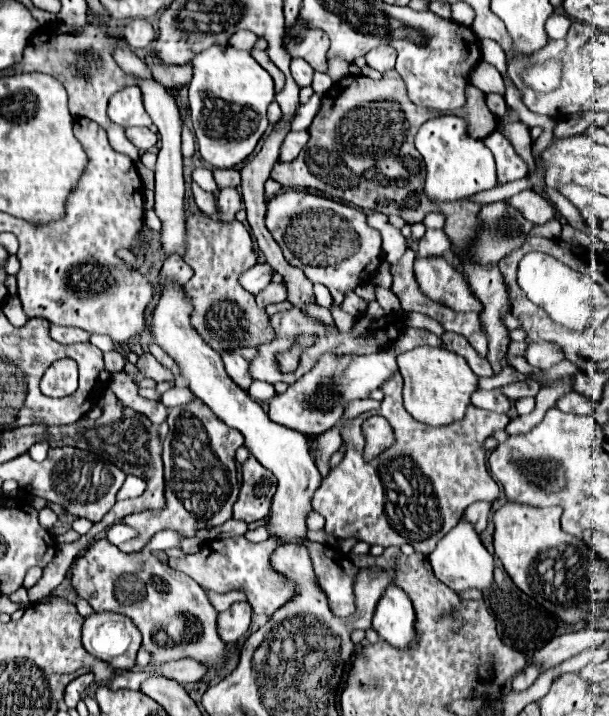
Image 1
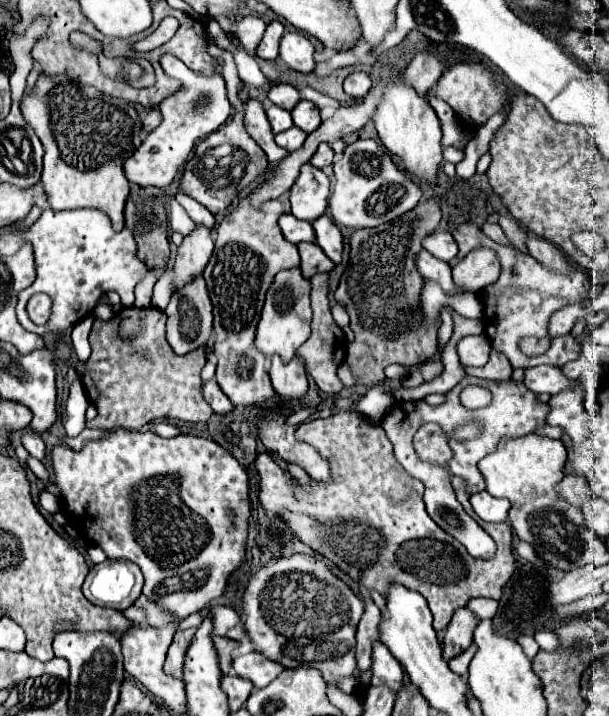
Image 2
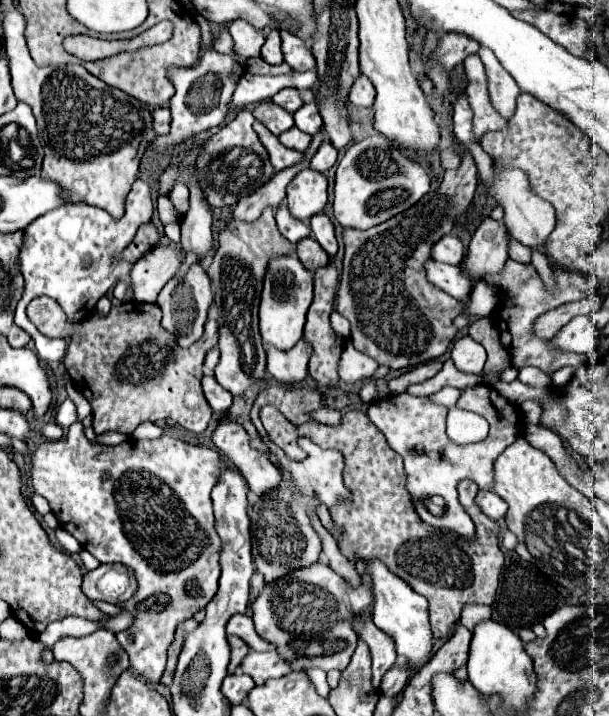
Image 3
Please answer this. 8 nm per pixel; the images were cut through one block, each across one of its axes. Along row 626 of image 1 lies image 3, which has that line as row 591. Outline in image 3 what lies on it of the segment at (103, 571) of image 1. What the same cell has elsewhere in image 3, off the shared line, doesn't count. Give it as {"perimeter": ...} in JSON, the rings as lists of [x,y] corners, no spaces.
{"perimeter":[[[80,422],[70,426],[66,440],[60,438],[54,442],[44,442],[32,454],[34,490],[50,502],[60,526],[68,530],[102,564],[120,562],[136,572],[140,588],[136,596],[128,600],[128,604],[120,604],[120,608],[132,612],[136,620],[128,630],[118,632],[118,642],[130,656],[130,668],[154,684],[160,684],[166,652],[174,640],[176,626],[202,610],[218,590],[218,558],[222,542],[214,530],[210,492],[224,466],[226,462],[220,458],[216,448],[188,444],[166,434],[156,440],[128,438],[118,446],[92,444],[84,436]]]}

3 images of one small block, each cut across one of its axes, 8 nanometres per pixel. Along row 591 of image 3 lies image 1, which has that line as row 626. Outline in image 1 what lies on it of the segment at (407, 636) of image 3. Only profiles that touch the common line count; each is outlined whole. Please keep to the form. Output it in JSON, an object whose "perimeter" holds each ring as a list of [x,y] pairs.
{"perimeter":[[[388,586],[376,604],[372,628],[382,640],[396,648],[408,648],[414,638],[414,608],[410,598],[398,586]]]}

